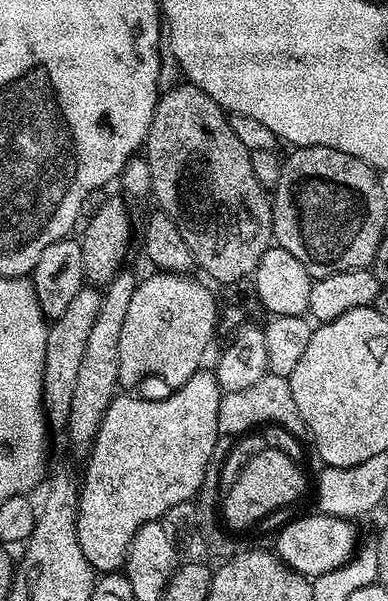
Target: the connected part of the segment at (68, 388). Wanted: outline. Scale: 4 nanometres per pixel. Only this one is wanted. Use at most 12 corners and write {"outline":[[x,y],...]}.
{"outline":[[85,286],[51,321],[44,414],[67,429],[101,293]]}

